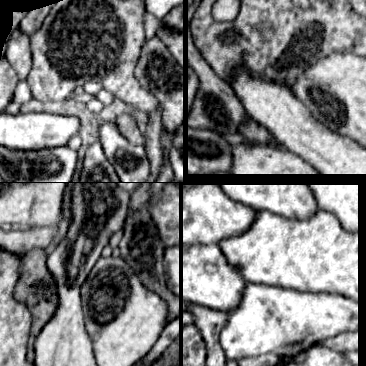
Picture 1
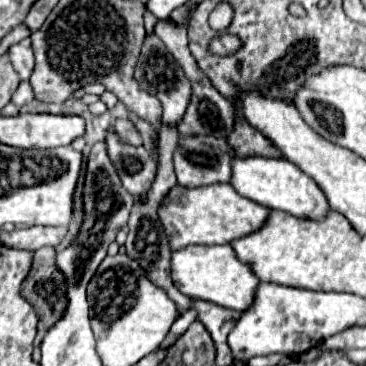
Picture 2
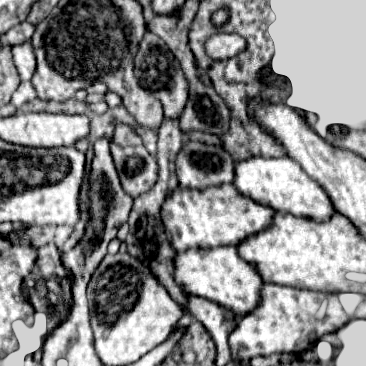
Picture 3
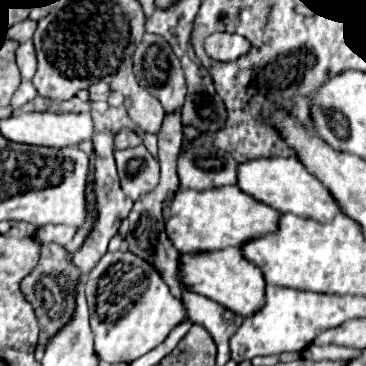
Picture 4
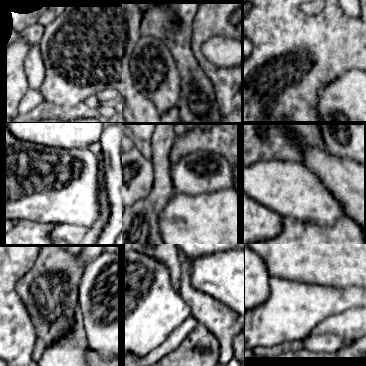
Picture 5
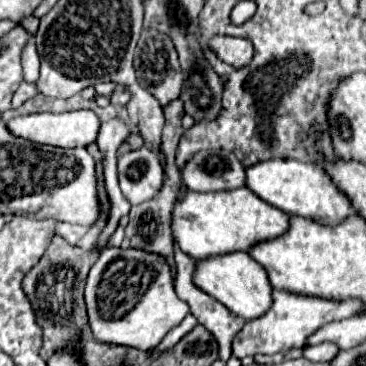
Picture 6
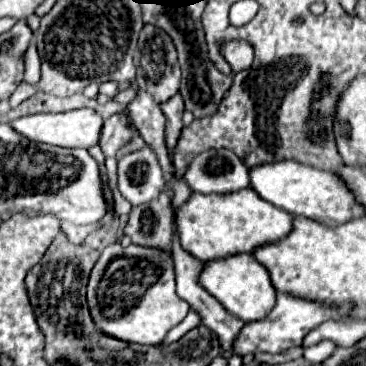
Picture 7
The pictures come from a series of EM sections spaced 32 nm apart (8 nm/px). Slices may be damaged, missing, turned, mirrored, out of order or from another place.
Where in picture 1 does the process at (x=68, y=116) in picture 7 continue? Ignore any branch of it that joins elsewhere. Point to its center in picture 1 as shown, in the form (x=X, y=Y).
(x=28, y=131)

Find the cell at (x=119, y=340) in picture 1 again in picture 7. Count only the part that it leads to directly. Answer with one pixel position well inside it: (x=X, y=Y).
(x=132, y=295)

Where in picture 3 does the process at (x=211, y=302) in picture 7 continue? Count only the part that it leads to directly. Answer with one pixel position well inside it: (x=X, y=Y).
(x=218, y=322)

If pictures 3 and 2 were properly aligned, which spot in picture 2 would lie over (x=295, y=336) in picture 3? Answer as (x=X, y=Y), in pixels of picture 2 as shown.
(x=295, y=336)

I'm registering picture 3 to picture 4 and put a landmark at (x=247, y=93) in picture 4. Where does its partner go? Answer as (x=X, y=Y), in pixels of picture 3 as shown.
(x=247, y=93)

